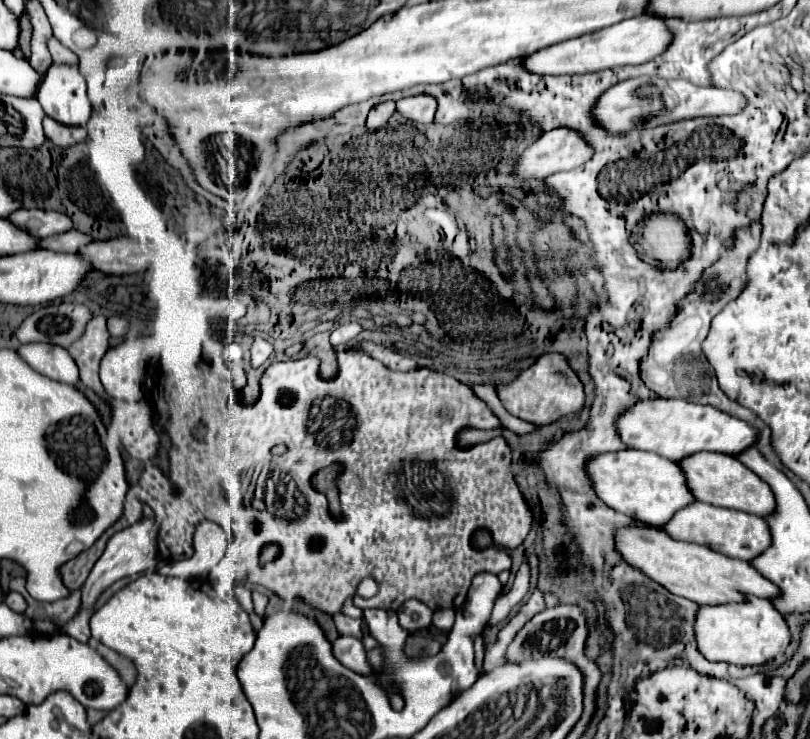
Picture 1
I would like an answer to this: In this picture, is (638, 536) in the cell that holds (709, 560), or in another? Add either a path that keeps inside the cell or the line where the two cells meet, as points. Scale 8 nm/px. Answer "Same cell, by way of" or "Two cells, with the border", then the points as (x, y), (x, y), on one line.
Same cell, by way of (704, 556), (660, 541)

